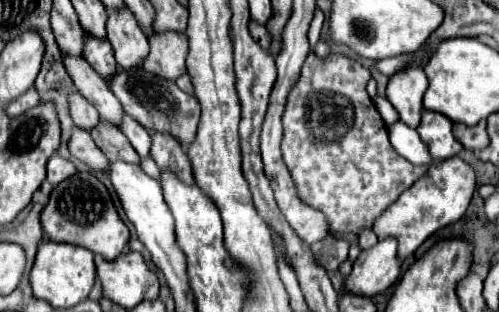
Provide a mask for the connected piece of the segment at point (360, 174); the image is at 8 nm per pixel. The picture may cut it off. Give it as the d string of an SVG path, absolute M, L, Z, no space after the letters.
M309 53L303 63L301 77L295 83L295 89L291 87L287 95L287 107L283 113L281 155L291 173L299 199L327 215L331 233L359 235L363 227L373 227L373 221L405 189L409 189L419 177L427 173L427 165L411 165L389 143L387 127L365 89L369 79L371 71L355 59L335 53L319 59L315 53Z

